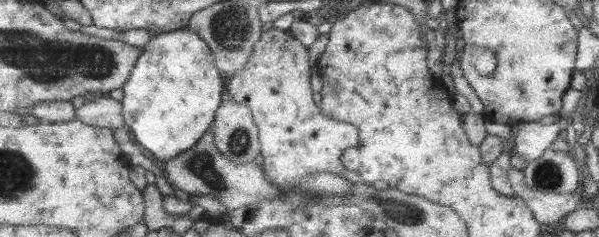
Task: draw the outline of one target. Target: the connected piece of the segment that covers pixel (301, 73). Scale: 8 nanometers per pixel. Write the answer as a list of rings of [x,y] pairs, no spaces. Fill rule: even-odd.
[[[275,28],[256,44],[247,66],[228,79],[227,93],[237,103],[253,110],[260,128],[261,165],[275,186],[288,190],[312,172],[323,171],[360,182],[358,171],[345,168],[341,160],[345,150],[358,144],[358,127],[321,114],[313,102],[309,80],[312,78],[307,47],[295,39],[291,30]]]

